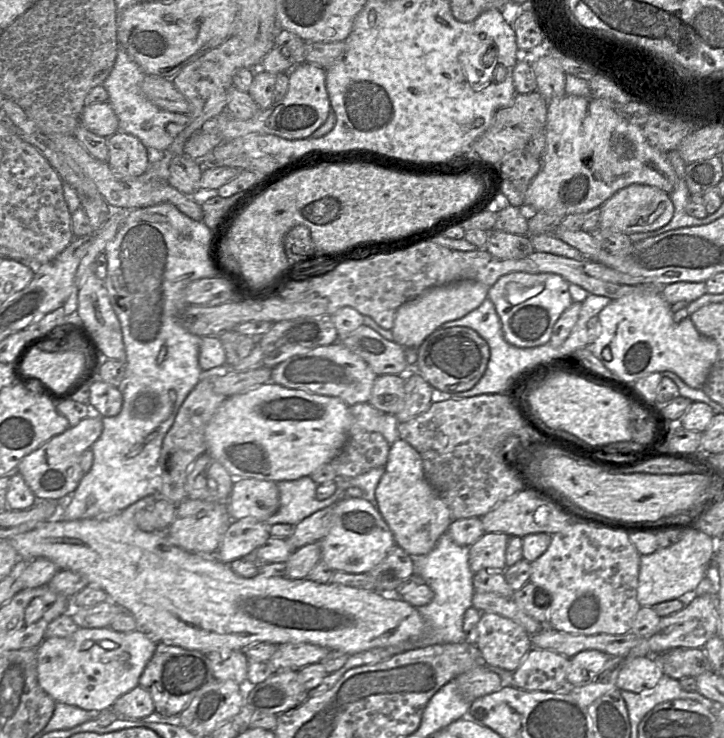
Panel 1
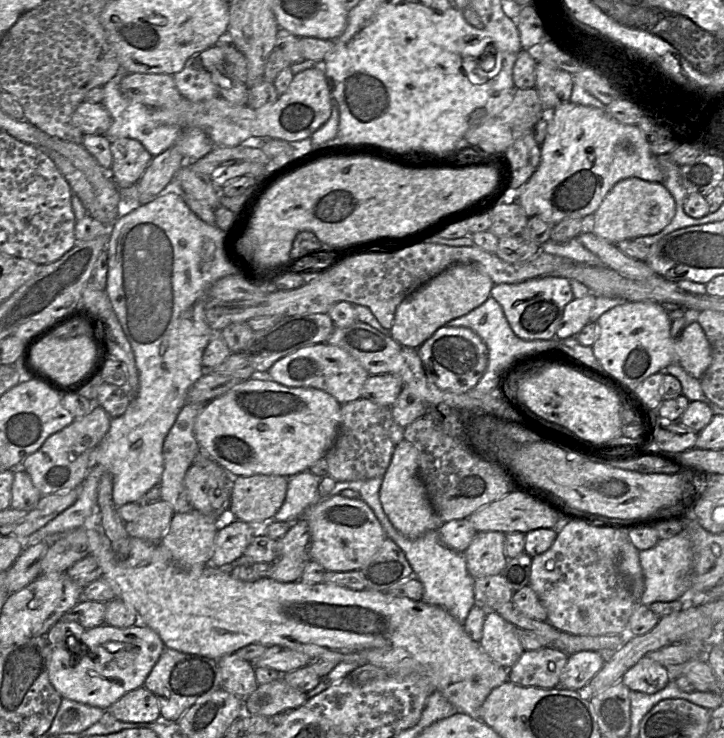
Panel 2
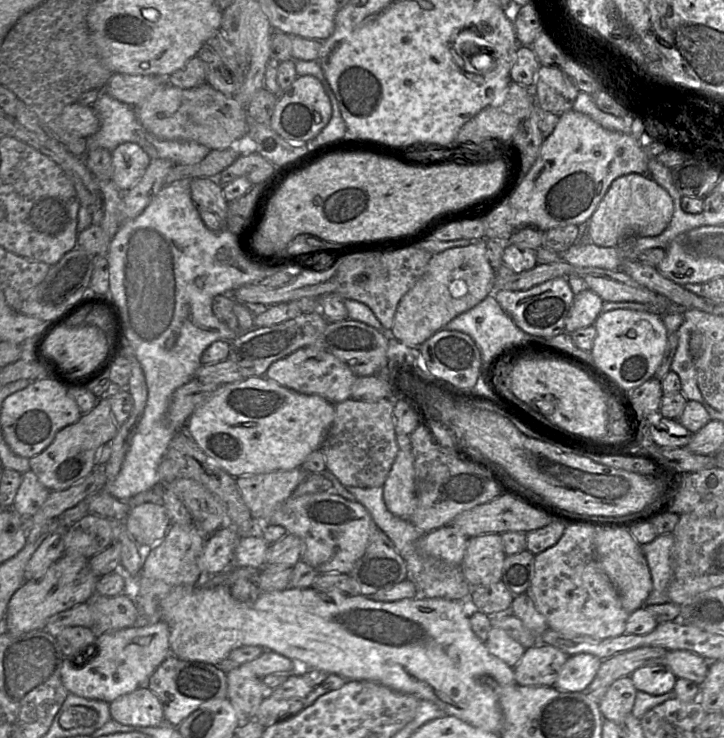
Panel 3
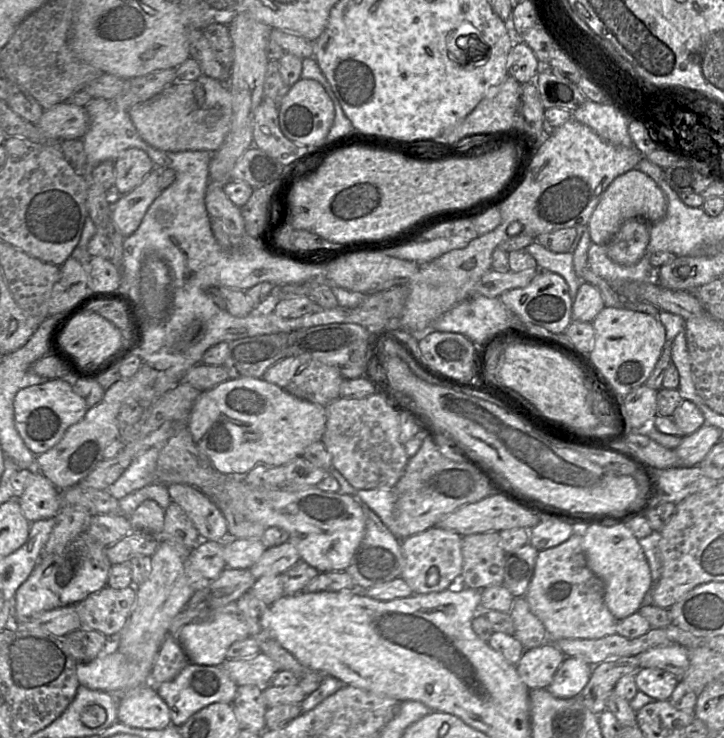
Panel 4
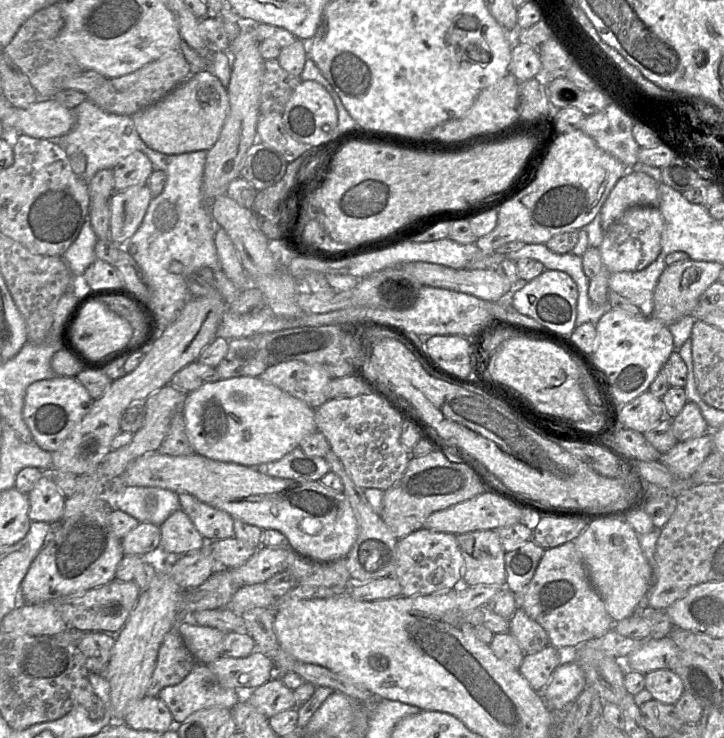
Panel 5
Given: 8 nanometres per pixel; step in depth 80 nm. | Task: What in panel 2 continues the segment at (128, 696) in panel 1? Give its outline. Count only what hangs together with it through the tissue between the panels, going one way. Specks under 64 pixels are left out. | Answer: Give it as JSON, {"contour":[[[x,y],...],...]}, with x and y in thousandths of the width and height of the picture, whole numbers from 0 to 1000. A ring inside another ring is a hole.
{"contour":[[[198,930],[170,942],[149,962],[169,978],[214,978],[222,974],[217,944]]]}

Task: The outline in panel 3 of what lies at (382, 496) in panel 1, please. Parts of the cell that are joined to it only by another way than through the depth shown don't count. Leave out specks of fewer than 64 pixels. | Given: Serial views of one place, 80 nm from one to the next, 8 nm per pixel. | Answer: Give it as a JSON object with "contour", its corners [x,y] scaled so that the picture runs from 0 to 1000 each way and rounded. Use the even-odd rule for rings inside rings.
{"contour":[[[551,608],[529,657],[529,676],[541,696],[558,705],[566,703],[575,686],[569,608]]]}

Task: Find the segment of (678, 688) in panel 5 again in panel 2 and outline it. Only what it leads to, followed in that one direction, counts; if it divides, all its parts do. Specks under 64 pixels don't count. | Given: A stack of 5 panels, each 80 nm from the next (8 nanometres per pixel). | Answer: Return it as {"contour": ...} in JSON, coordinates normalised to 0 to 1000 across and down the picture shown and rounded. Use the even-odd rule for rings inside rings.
{"contour":[[[887,890],[858,919],[858,924],[872,936],[892,940],[914,935],[924,923],[920,905],[895,890]]]}

